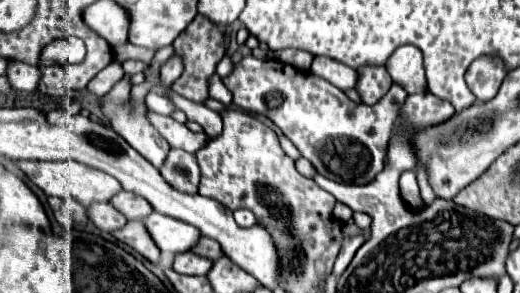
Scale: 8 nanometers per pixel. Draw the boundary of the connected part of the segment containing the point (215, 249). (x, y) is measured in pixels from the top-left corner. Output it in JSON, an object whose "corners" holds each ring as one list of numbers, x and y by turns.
{"corners":[[201,236,199,242,191,250,197,252,199,256,205,256,205,258,211,258,211,260,217,260,223,254,221,246,217,246,217,242,213,242,213,238,205,238,205,236]]}

